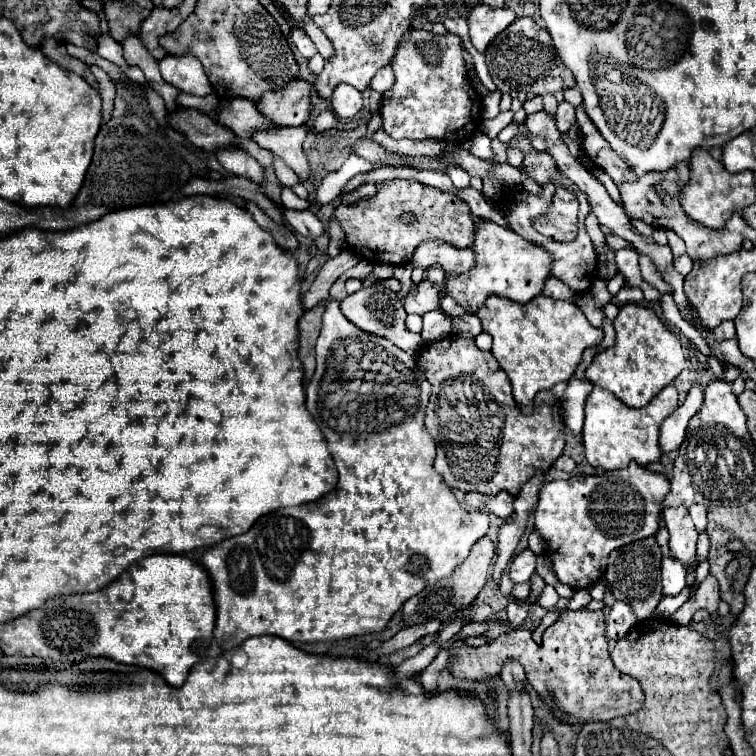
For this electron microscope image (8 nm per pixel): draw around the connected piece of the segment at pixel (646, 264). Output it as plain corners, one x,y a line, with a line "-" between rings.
639,254
639,264
641,264
641,276
643,276
649,284
653,284
659,292
671,292
671,286
667,286
667,284
663,282
661,274
657,272
657,268
655,268
655,264
651,262
649,256

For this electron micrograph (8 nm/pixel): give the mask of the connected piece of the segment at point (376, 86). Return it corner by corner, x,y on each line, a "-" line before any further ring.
385,66
385,68
381,68
375,76
373,76
373,80
371,80
371,90
377,90
377,92
385,92
385,90
389,90
391,88
391,84
393,84
393,70
391,70
391,66

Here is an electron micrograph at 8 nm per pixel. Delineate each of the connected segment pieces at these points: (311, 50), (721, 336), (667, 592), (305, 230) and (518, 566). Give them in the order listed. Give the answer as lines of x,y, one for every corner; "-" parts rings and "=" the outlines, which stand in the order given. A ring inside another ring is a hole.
295,28
295,30
291,32
291,38
293,38
293,42
295,42
297,50
299,50
305,58
311,58
313,54
317,54
315,44
311,42
311,38
309,38
301,28
=
727,320
723,324
719,324
715,330
715,338
717,340
727,340
727,338
735,338
735,322
733,320
=
665,558
661,564
661,584
663,584
663,596
677,596
685,586
685,576
683,576
683,564
=
283,210
283,216
289,222
289,226
297,234
301,234
303,238
317,240
325,232
323,224
319,222
319,218
313,212
309,212
309,210
=
527,548
521,554
515,556
515,560
509,566
509,578
515,584
523,584
531,578
531,574
535,572
535,564
537,564
537,556

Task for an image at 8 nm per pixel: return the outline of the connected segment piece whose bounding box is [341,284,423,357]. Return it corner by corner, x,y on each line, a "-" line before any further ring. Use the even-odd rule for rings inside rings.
371,284
371,288
361,288
349,294
345,300
341,300
341,312
357,328
391,340
395,346
405,350
409,356
416,357
420,348
423,347
423,338
419,334
409,332
405,326
407,312
403,308
403,302
399,300
399,296
395,296
395,292
387,292
387,288
383,288
381,284

